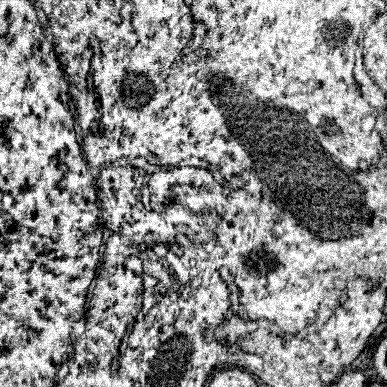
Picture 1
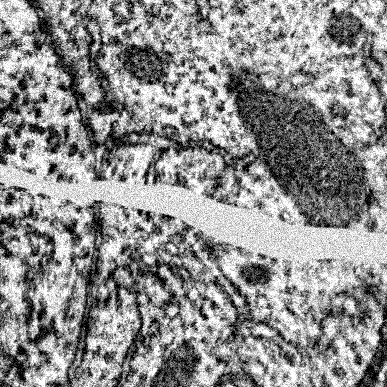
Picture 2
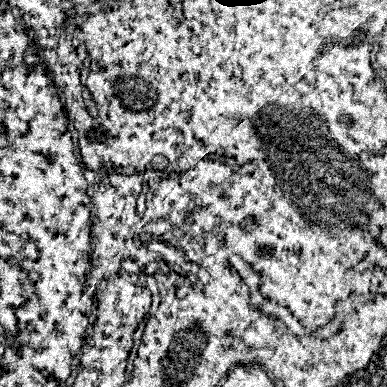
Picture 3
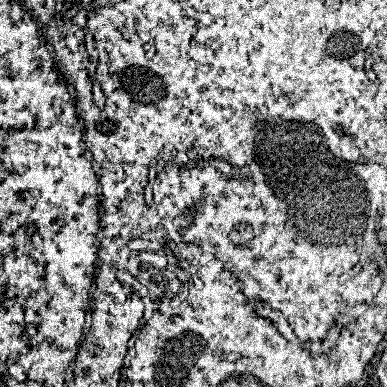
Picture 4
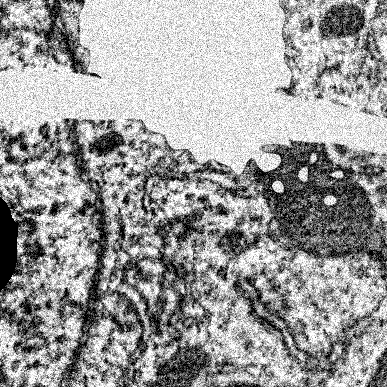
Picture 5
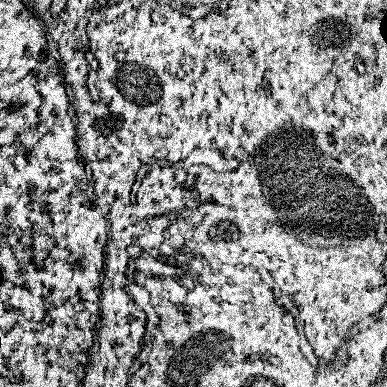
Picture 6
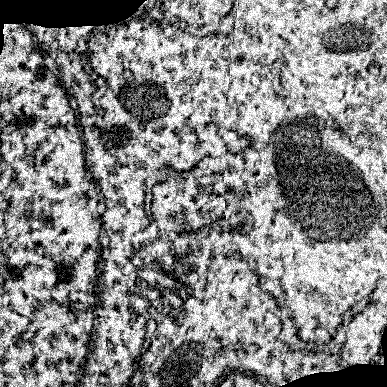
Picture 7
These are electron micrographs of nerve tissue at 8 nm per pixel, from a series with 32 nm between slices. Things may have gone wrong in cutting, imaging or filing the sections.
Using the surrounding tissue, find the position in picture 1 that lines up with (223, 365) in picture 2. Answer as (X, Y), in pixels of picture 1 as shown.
(219, 357)

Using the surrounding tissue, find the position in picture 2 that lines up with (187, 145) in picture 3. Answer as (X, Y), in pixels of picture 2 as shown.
(197, 116)

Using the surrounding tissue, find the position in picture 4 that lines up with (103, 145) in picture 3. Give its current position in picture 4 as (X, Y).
(110, 136)

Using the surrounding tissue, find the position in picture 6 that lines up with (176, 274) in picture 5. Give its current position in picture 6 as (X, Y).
(179, 270)

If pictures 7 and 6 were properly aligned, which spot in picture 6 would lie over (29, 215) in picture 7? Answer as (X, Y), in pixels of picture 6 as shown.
(49, 208)

